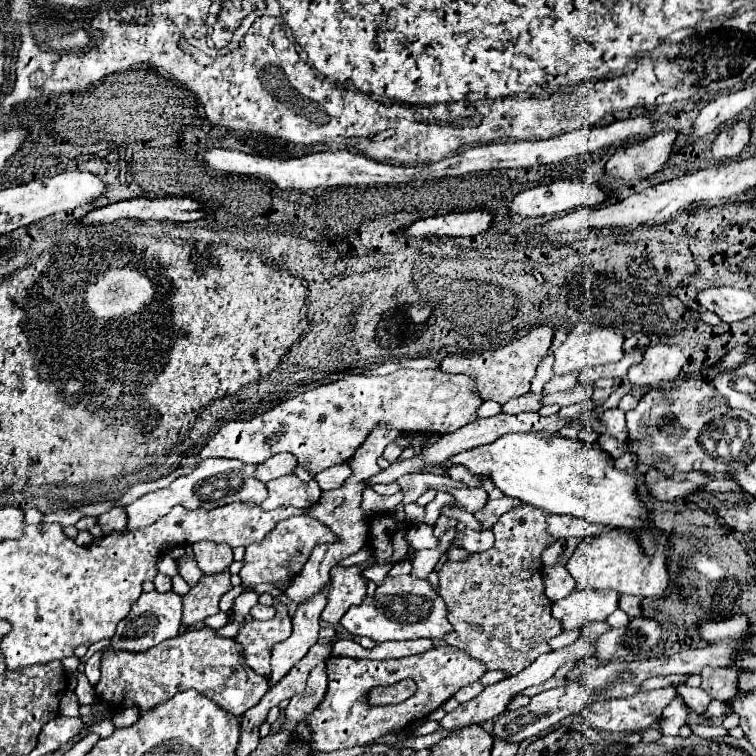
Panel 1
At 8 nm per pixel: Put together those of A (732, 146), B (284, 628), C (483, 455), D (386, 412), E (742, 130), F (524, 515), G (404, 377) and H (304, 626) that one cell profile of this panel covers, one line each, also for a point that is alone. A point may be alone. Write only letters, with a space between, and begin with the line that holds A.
A E
B
C
D G
F
H

